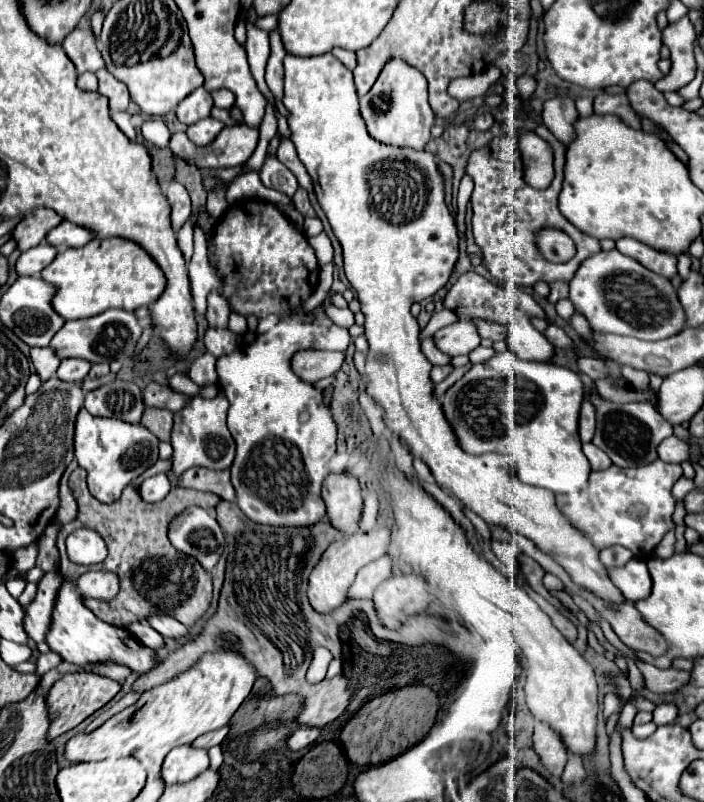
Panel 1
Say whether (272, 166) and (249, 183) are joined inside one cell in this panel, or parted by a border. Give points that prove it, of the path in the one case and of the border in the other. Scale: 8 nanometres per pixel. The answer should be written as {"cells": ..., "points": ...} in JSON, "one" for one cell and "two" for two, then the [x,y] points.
{"cells":"two","points":[[259,172],[261,181],[263,182],[263,185],[265,185],[265,187],[281,192],[290,199]]}

